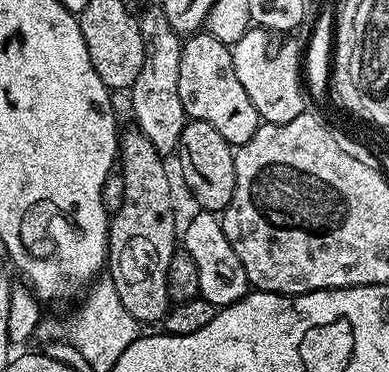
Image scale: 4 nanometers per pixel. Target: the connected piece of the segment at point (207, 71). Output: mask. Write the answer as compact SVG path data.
M197 32L182 45L182 64L178 64L178 97L182 99L185 115L193 122L210 124L234 148L244 146L262 124L259 112L254 108L246 88L234 72L232 51L214 36Z

